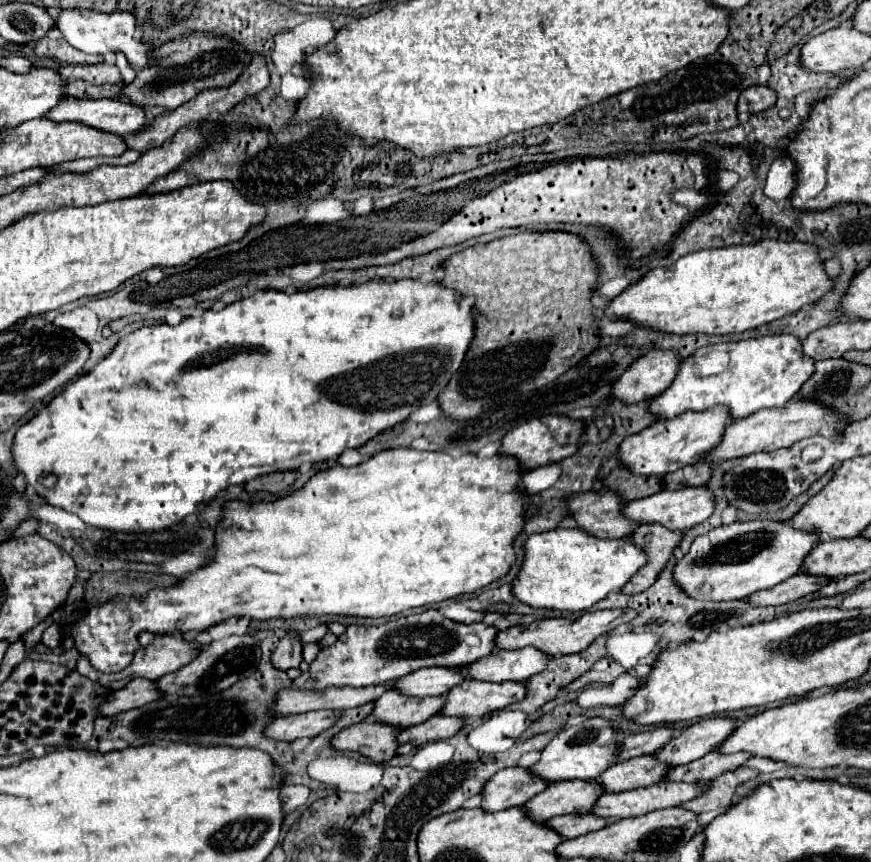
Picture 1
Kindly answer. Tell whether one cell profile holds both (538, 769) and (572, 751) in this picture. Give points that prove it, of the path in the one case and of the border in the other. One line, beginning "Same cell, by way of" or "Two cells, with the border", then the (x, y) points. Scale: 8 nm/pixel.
Same cell, by way of (568, 760)

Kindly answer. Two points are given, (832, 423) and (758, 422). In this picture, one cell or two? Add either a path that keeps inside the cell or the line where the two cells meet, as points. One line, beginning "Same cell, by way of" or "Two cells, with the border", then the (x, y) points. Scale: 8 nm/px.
Same cell, by way of (796, 415), (758, 420)

